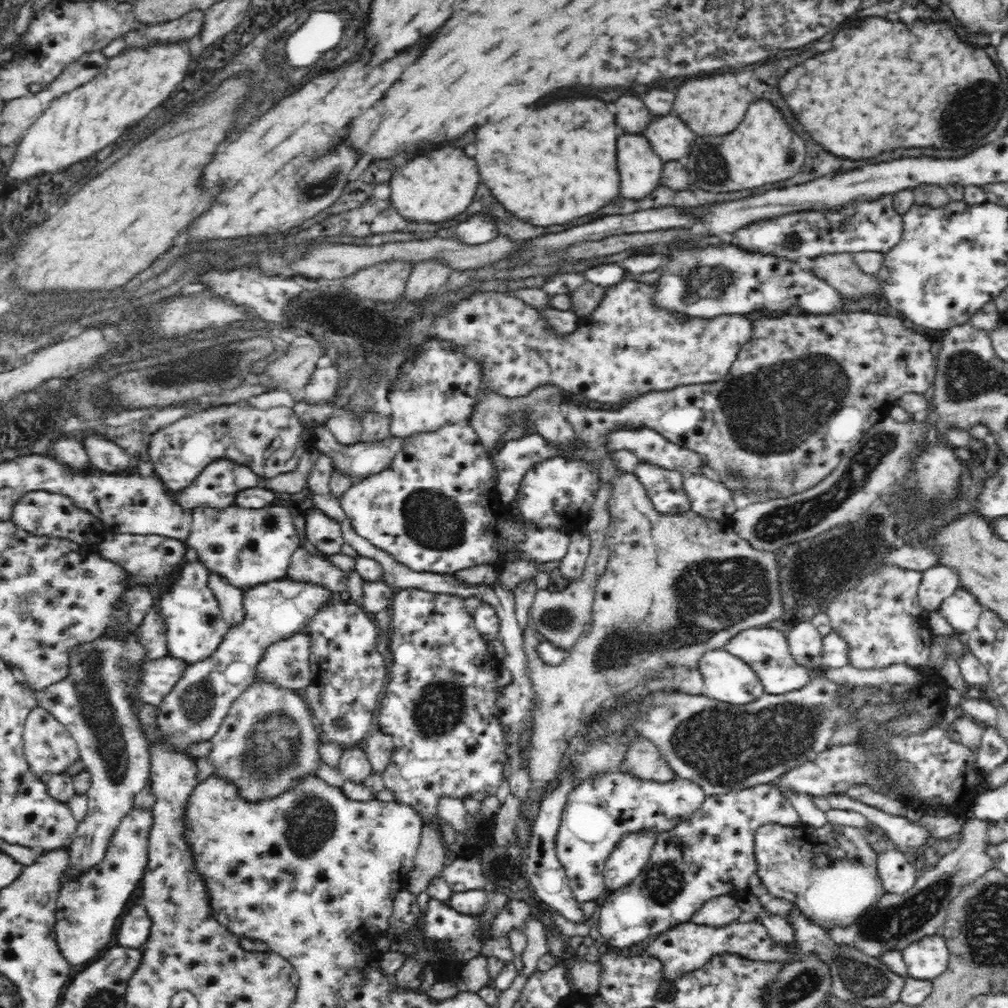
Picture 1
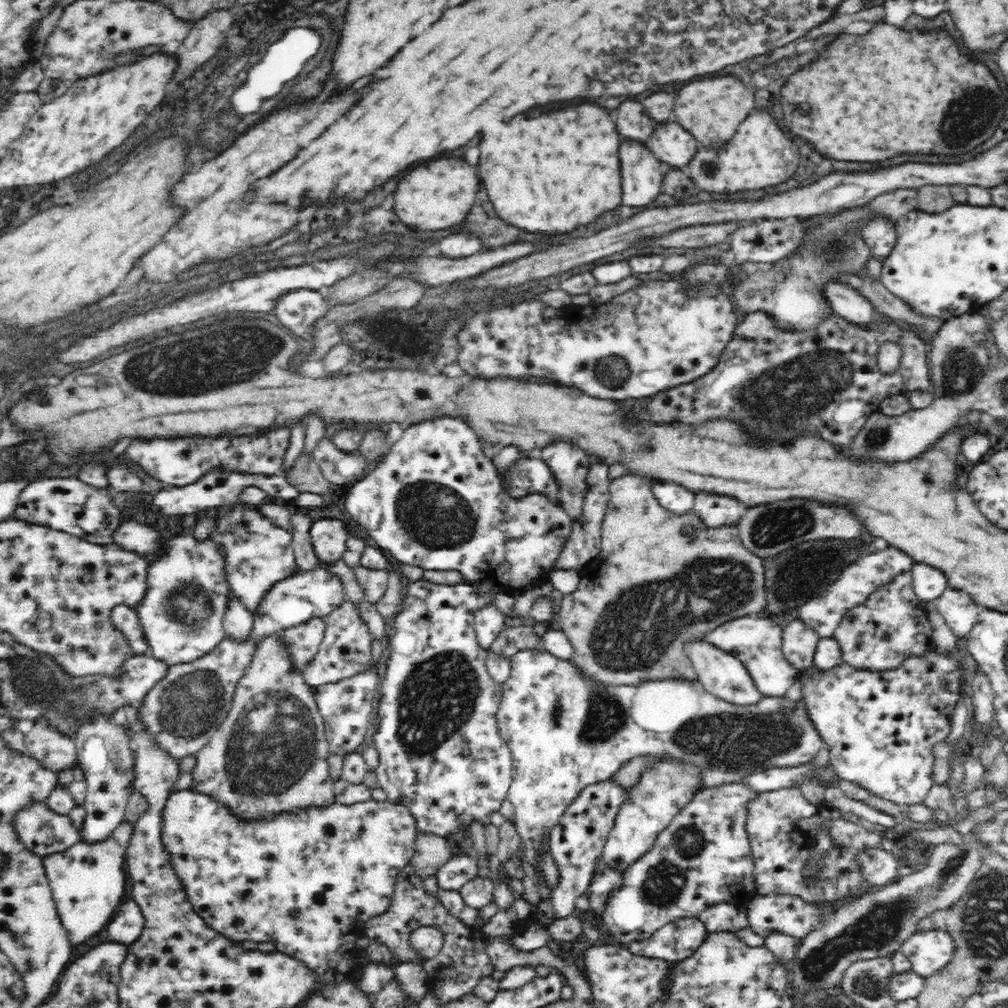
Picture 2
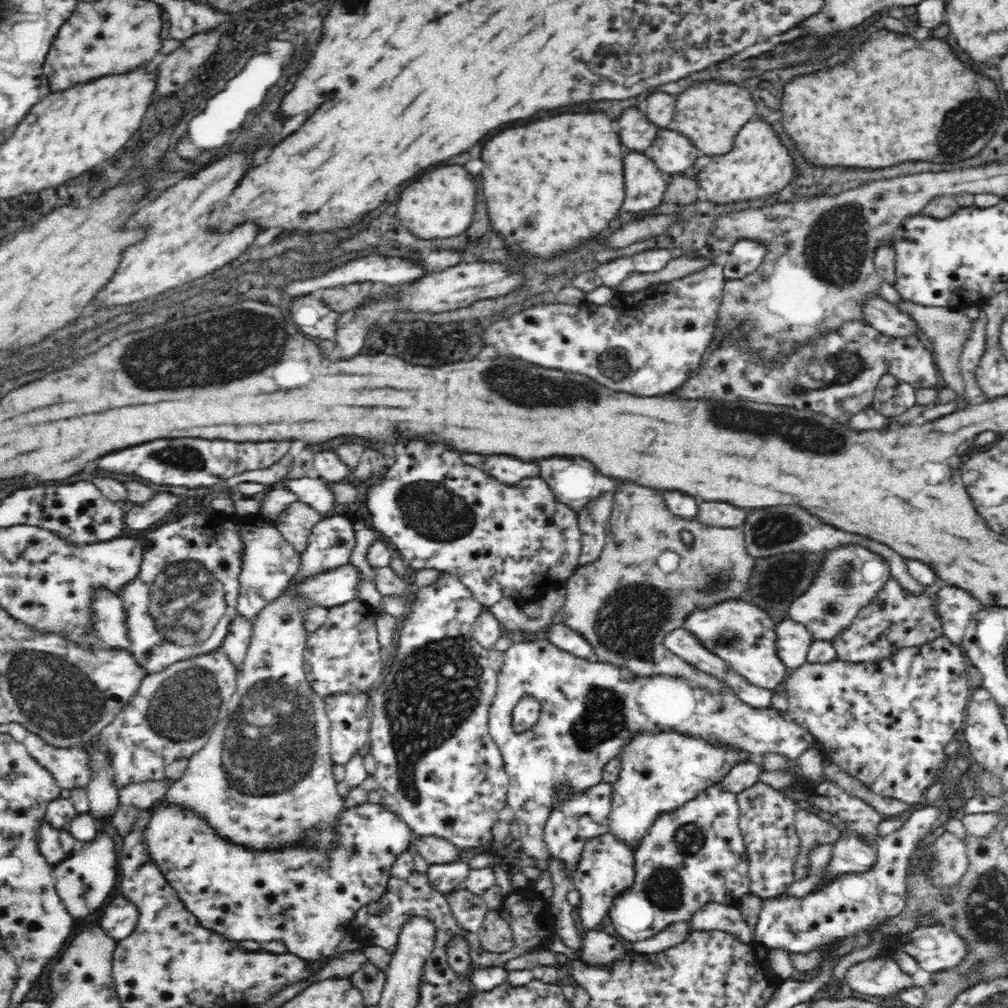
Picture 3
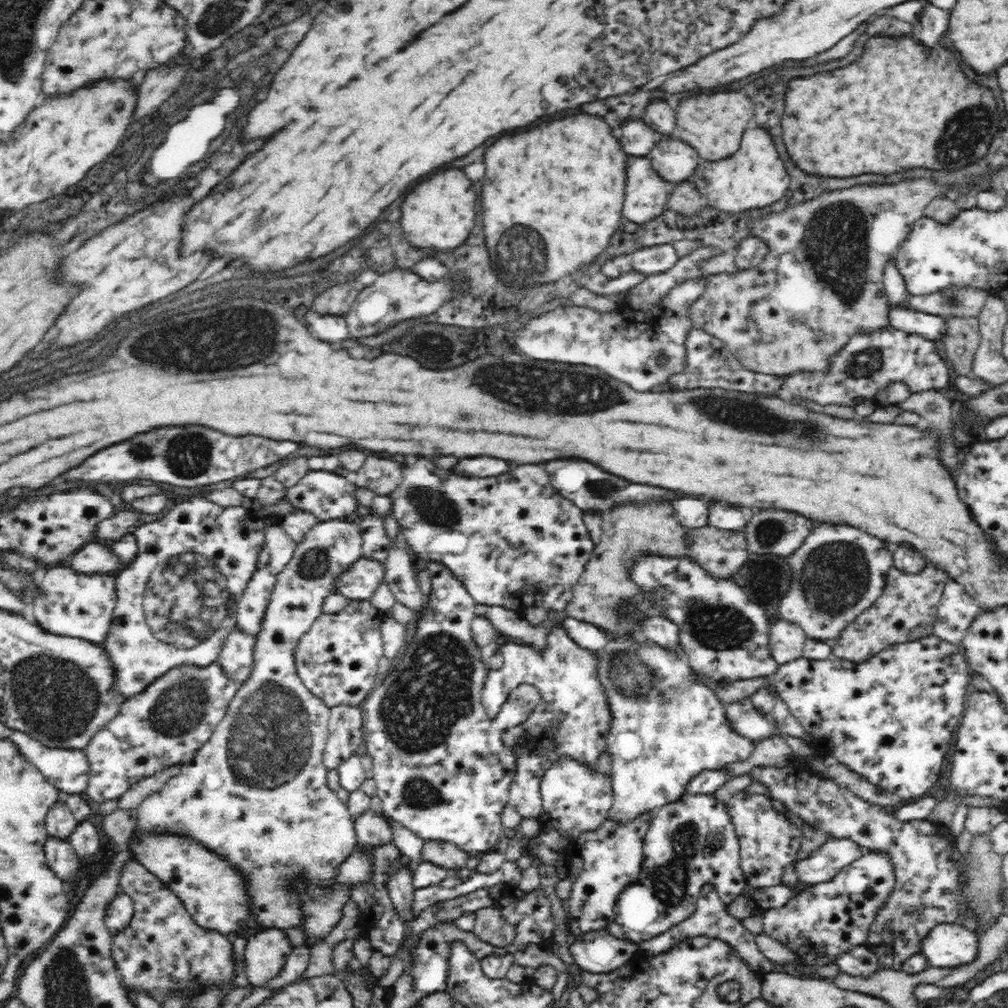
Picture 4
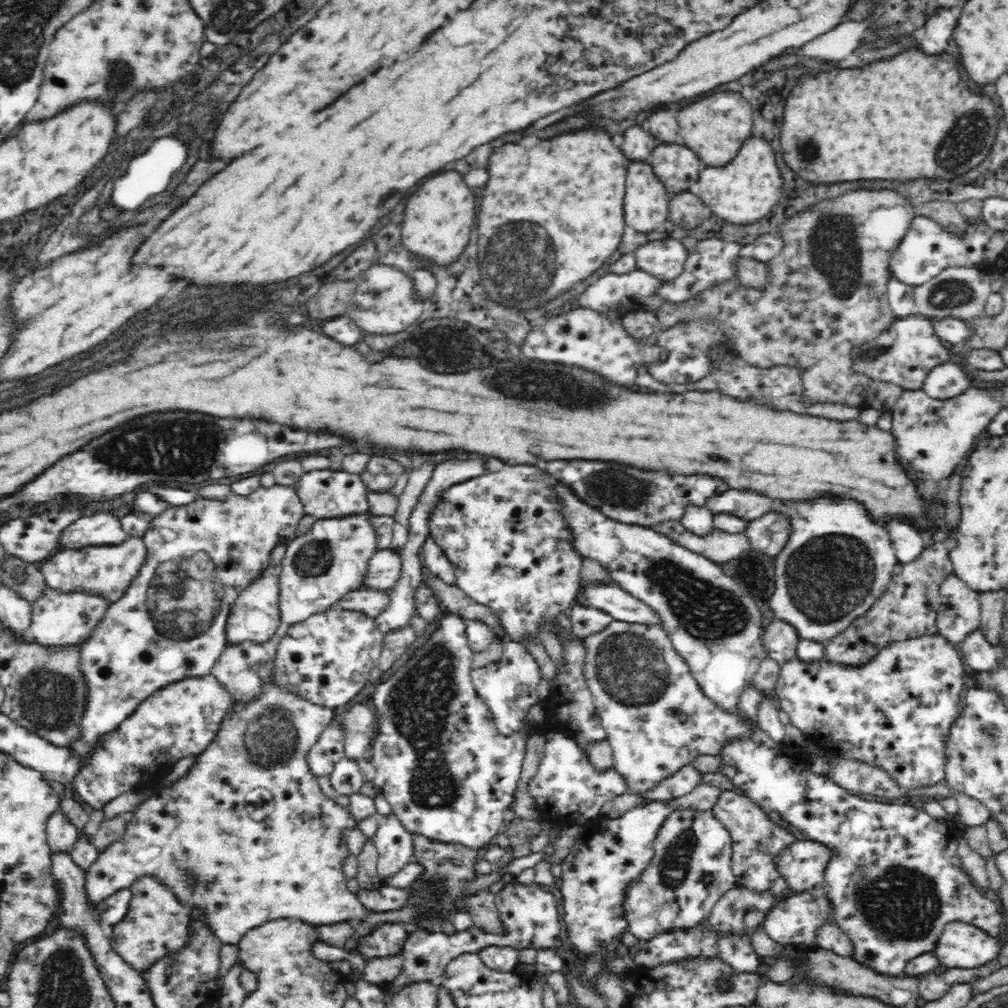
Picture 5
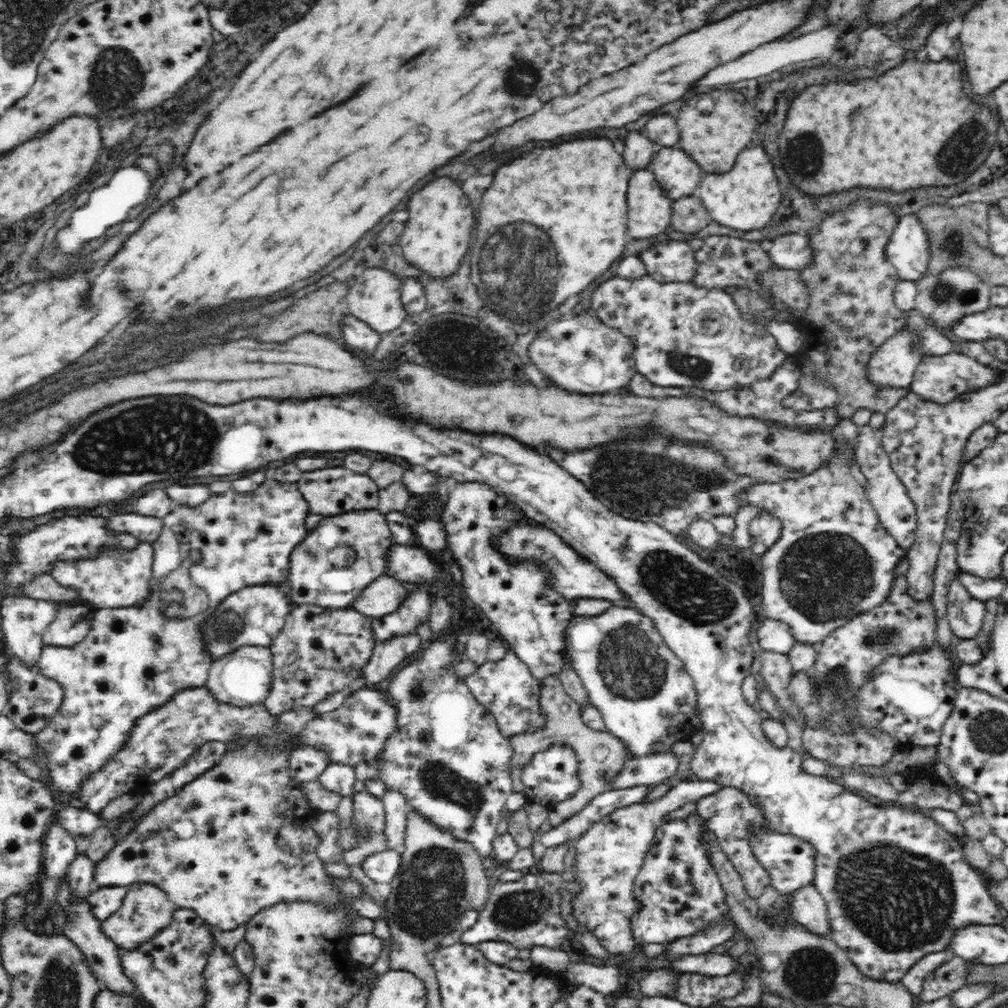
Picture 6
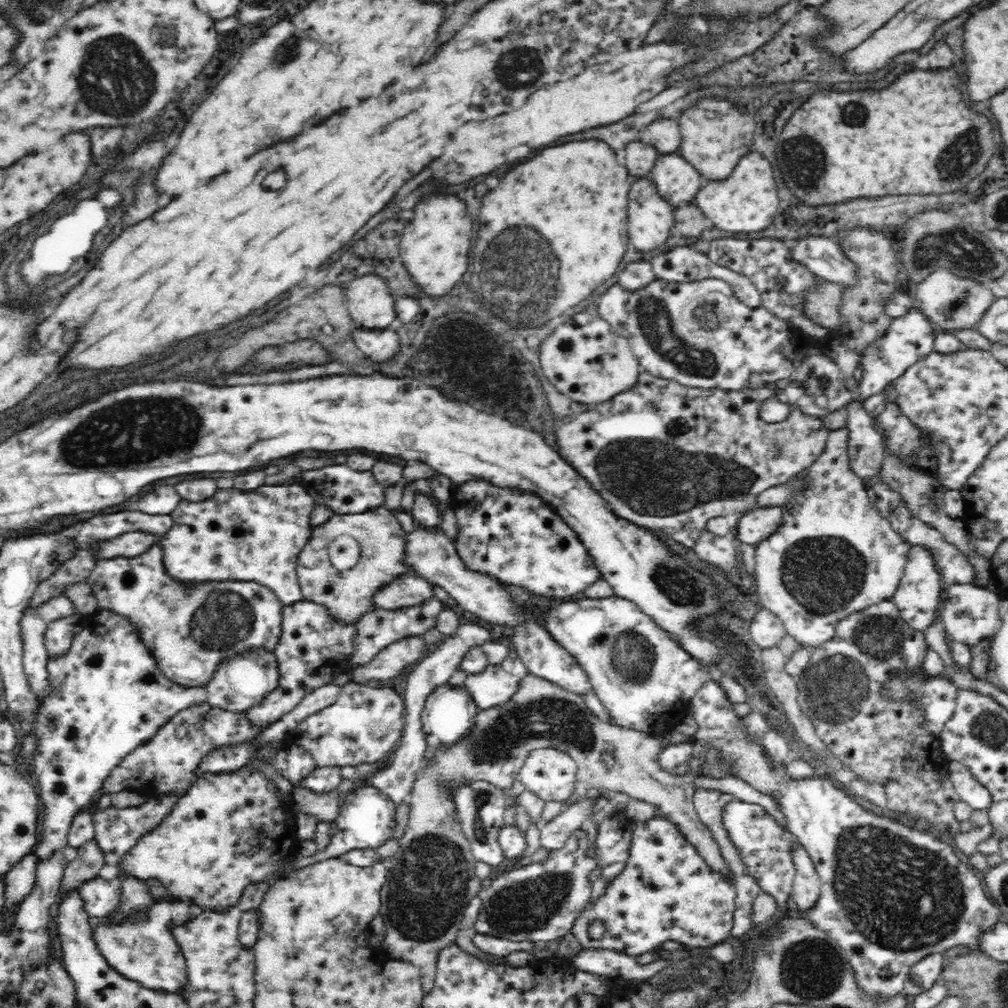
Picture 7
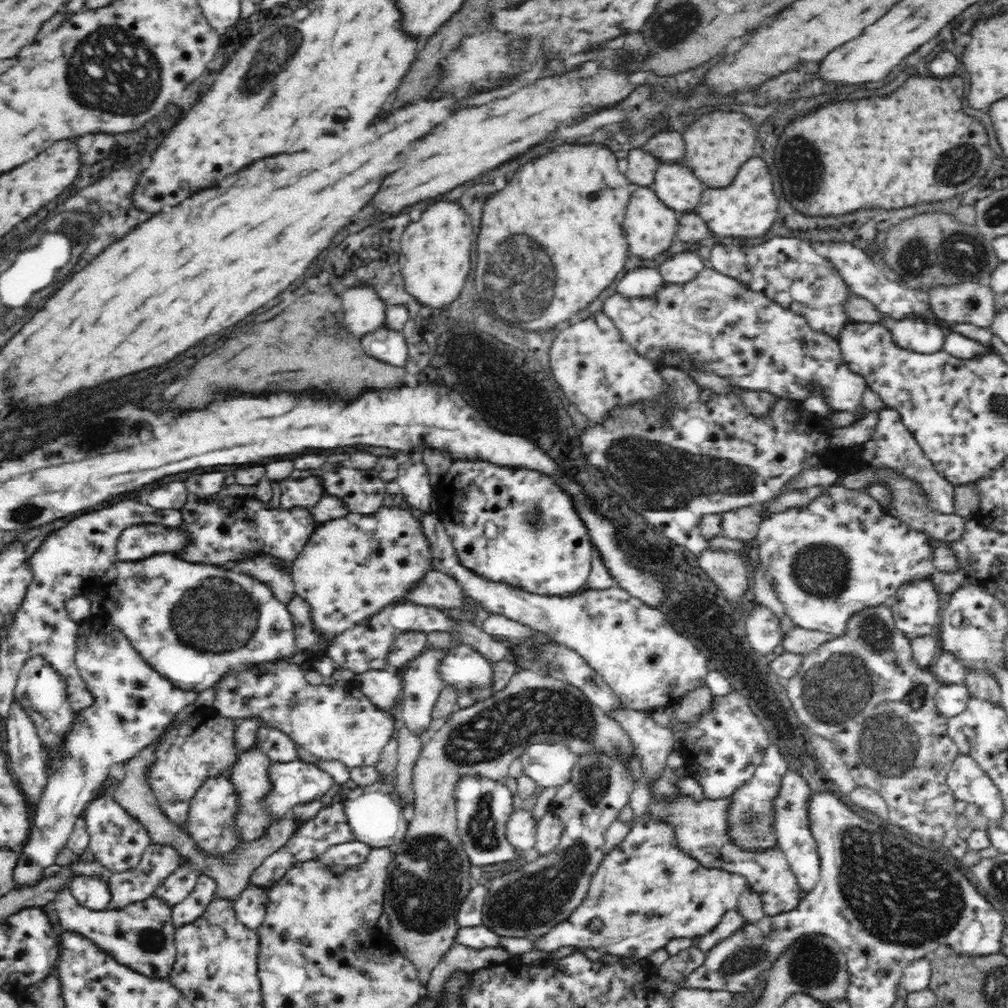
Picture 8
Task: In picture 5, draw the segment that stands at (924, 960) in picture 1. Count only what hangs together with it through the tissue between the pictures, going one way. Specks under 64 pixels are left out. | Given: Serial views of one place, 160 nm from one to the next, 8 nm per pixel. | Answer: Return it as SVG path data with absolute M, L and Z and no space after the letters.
M950 924L933 953L944 967L970 968L996 960L1002 952L997 936L978 928L975 924Z

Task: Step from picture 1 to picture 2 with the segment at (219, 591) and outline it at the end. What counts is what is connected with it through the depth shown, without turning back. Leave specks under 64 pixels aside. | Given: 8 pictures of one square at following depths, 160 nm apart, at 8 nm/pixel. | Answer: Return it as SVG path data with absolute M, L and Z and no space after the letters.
M232 594L226 614L223 618L225 637L238 643L251 640L250 634L254 630L254 615Z

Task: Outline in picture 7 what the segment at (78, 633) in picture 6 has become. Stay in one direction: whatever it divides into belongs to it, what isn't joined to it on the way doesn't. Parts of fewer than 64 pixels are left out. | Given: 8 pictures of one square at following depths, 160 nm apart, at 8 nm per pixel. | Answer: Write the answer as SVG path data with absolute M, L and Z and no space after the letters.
M79 613L78 616L52 619L47 622L43 630L44 647L51 660L68 655L72 644L75 642L76 633L80 632L80 628L83 628L82 622L85 617L84 613Z

